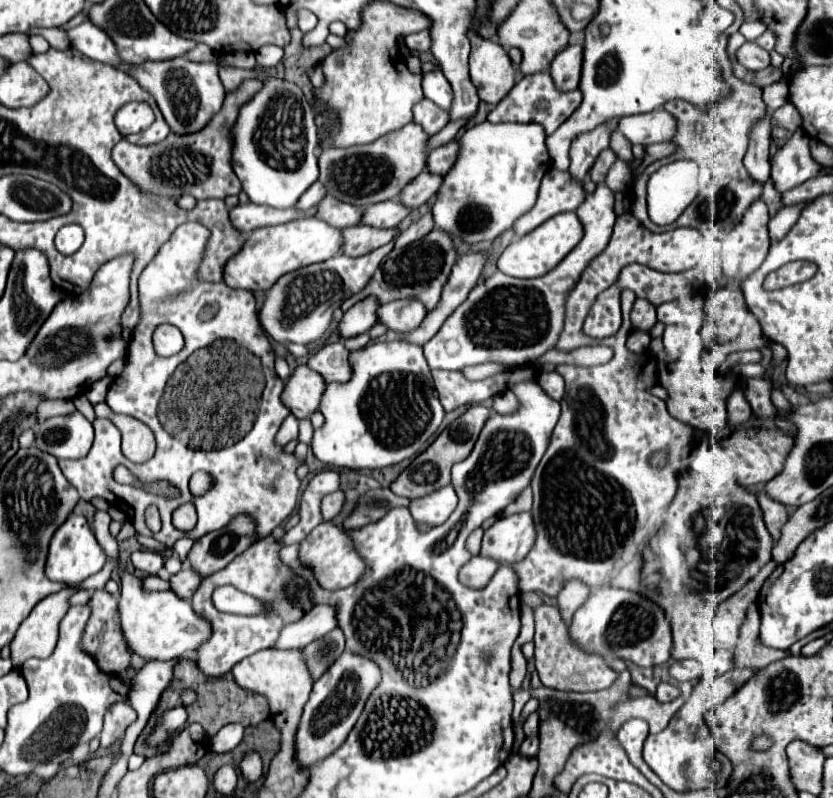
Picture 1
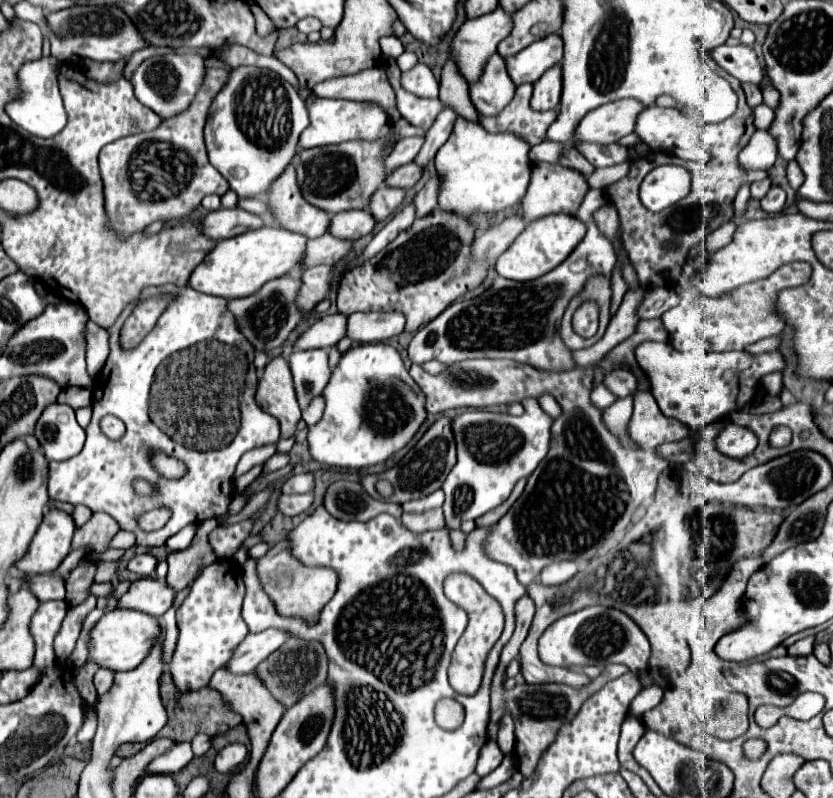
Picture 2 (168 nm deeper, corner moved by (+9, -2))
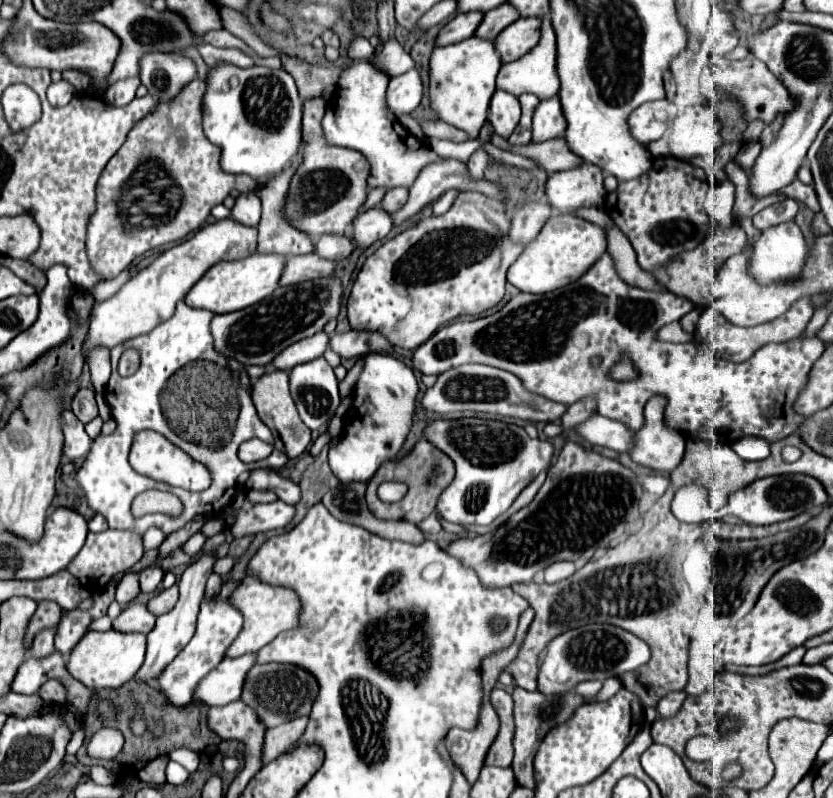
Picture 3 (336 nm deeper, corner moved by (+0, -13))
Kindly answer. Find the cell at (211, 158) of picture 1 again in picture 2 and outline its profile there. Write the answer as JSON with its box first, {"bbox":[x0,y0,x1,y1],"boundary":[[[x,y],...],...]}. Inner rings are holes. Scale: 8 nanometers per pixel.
{"bbox":[100,69,228,237],"boundary":[[[206,69],[202,87],[182,113],[164,119],[156,129],[122,137],[100,151],[100,177],[104,183],[104,209],[108,227],[118,237],[130,237],[154,221],[184,219],[210,195],[224,195],[228,181],[210,165],[204,147],[204,123],[212,97],[224,87],[226,69]]]}

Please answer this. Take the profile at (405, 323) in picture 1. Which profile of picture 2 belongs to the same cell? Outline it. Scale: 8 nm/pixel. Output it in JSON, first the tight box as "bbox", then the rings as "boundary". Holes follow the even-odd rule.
{"bbox":[346,313,404,343],"boundary":[[[352,313],[346,321],[346,337],[354,343],[378,343],[400,335],[404,331],[404,315],[402,313]]]}

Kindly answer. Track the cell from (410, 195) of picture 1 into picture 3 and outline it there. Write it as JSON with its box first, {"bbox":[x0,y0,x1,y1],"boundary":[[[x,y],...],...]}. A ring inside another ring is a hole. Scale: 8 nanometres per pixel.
{"bbox":[351,206,393,248],"boundary":[[[381,206],[363,210],[351,228],[351,236],[359,248],[367,248],[377,240],[383,240],[393,228],[393,218]]]}

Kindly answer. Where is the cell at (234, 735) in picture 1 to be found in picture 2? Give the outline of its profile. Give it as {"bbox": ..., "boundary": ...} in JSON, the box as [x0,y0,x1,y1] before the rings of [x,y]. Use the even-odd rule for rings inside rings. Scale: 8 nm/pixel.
{"bbox":[190,735,210,757],"boundary":[[[200,735],[200,737],[194,737],[194,741],[190,743],[192,745],[192,751],[196,757],[204,755],[208,749],[210,749],[210,737],[208,735]]]}

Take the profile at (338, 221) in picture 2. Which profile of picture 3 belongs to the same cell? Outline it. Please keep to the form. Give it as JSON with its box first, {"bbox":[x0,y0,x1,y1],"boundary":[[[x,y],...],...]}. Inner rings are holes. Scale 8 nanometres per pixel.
{"bbox":[315,234,357,262],"boundary":[[[325,234],[317,240],[315,244],[315,252],[327,260],[339,262],[343,258],[347,258],[357,246],[353,246],[353,240],[349,234],[343,236],[333,236],[333,234]]]}

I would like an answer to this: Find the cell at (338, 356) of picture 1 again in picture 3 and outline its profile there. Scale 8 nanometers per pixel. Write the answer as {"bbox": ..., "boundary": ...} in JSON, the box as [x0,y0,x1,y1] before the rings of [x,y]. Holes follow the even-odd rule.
{"bbox":[291,358,339,430],"boundary":[[[325,358],[319,360],[311,360],[307,364],[297,364],[295,368],[291,368],[291,396],[297,404],[299,416],[301,420],[311,428],[311,430],[319,430],[323,426],[329,424],[329,420],[333,418],[337,406],[339,406],[339,390],[337,390],[337,378],[333,374],[333,368],[329,366],[329,362]]]}

